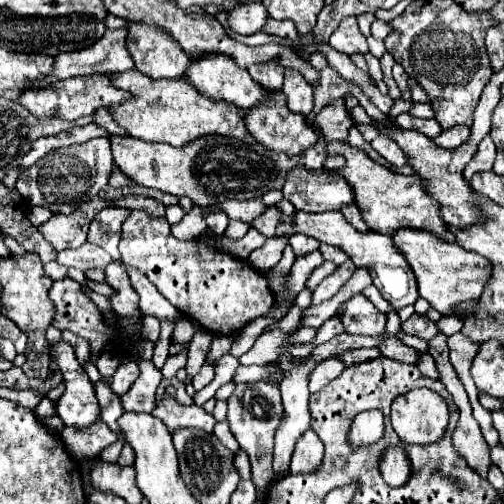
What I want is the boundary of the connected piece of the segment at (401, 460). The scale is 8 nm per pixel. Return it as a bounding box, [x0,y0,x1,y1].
[381,447,411,487]

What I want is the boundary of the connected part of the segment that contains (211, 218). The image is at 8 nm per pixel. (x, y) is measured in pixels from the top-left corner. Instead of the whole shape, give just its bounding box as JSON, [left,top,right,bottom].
[203,211,229,237]

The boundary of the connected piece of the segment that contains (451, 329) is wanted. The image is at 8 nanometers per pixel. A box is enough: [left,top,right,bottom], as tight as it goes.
[437,315,461,335]

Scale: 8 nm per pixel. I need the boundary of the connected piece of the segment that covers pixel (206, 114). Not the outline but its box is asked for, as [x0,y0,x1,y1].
[107,69,255,147]

